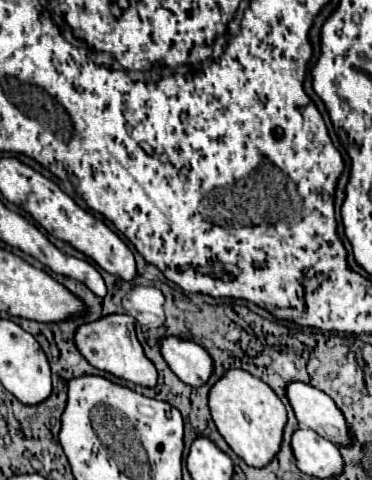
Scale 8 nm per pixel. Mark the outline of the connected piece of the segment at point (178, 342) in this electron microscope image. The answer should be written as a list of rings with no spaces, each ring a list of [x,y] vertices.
[[[176,336],[164,338],[160,340],[160,350],[170,370],[188,386],[200,388],[214,372],[214,360],[210,354],[192,340]]]

